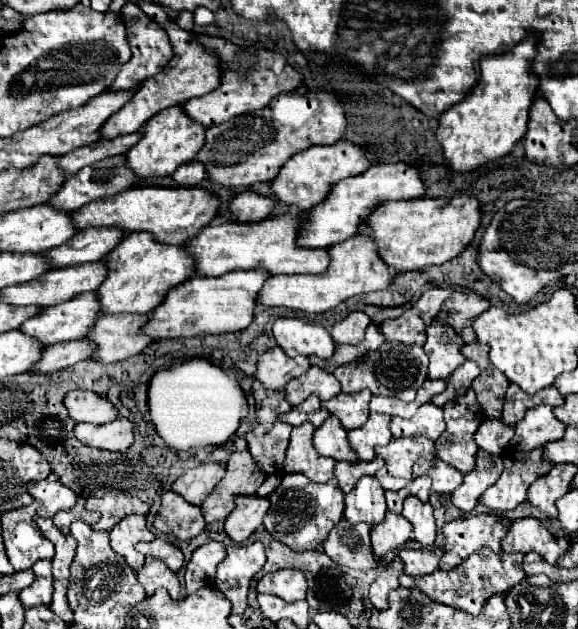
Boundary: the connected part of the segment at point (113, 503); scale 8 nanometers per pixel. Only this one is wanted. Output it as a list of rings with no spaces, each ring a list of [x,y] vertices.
[[[119,490],[107,492],[99,498],[97,496],[85,498],[85,508],[95,510],[95,512],[101,514],[101,520],[97,524],[93,524],[93,530],[97,530],[97,532],[101,532],[101,530],[109,532],[121,518],[125,518],[133,512],[141,514],[141,516],[149,514],[149,504],[147,502],[143,502],[137,496],[119,492]]]

